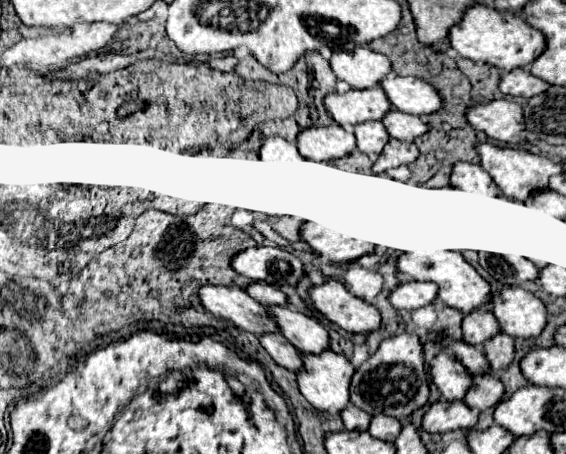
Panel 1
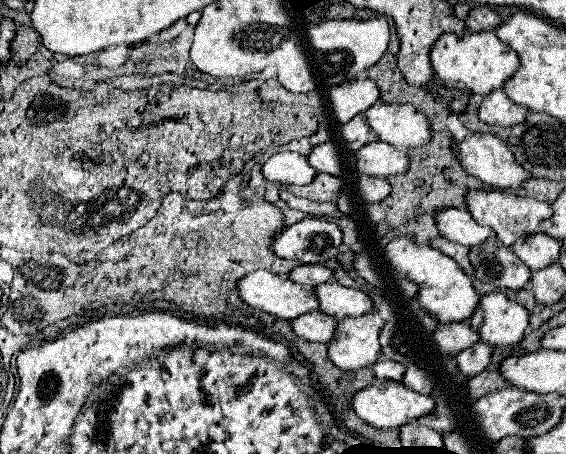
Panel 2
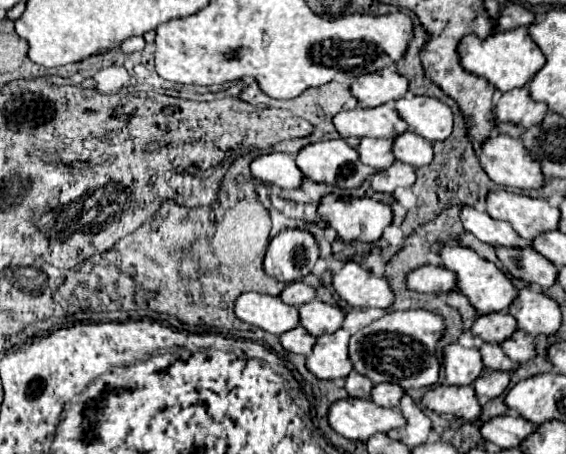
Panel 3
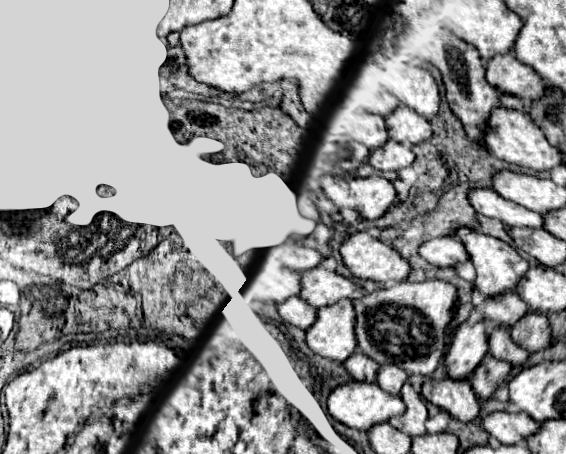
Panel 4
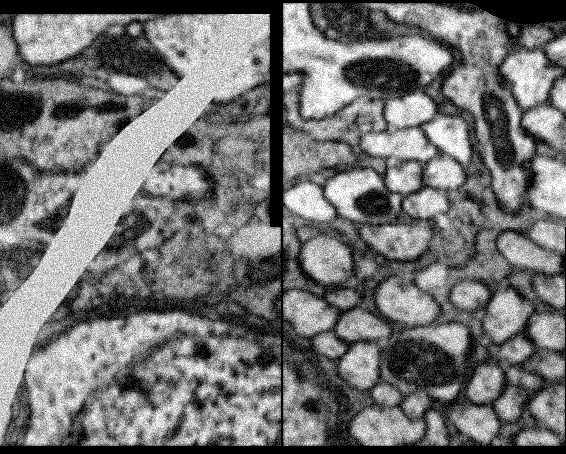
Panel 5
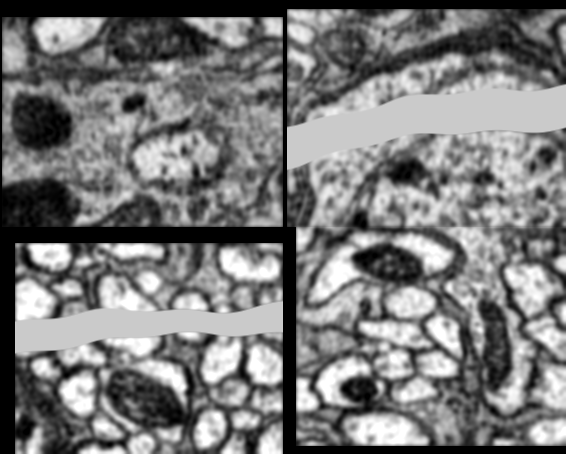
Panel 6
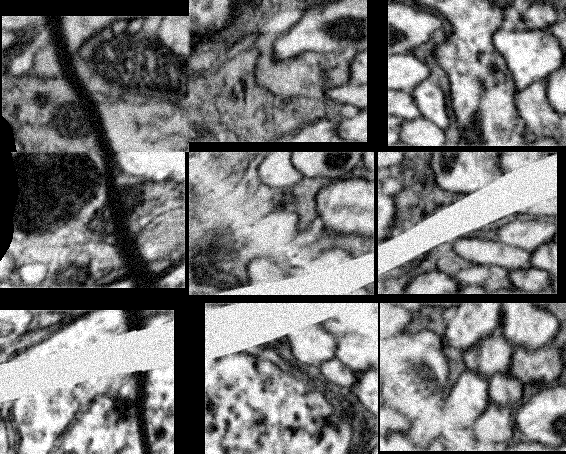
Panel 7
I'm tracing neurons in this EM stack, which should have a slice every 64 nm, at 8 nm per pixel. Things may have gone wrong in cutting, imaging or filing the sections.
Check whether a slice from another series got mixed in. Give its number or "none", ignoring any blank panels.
none

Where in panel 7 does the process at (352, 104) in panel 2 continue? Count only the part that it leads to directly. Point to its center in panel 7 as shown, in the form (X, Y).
(400, 73)

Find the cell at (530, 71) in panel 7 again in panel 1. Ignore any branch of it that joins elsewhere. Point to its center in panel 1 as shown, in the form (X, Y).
(503, 40)

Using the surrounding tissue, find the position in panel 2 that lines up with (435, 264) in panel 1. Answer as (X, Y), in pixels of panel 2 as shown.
(412, 255)

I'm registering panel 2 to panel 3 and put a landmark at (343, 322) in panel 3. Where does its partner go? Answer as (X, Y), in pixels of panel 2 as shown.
(378, 308)

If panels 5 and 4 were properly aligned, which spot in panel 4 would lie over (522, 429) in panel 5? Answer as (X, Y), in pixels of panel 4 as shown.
(505, 416)

